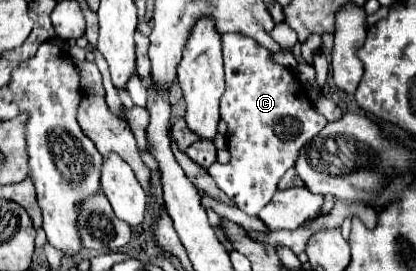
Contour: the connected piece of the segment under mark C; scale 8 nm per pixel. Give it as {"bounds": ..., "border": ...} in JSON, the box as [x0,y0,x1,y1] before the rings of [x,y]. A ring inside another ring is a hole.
{"bounds":[207,33,328,215],"border":[[[224,33],[222,53],[226,90],[220,100],[220,117],[228,125],[228,151],[232,159],[227,164],[214,162],[207,172],[242,211],[258,215],[276,193],[282,175],[294,167],[298,151],[328,121],[316,113],[312,101],[302,101],[310,97],[296,75],[292,73],[290,77],[290,69],[278,65],[272,53],[264,51],[254,39]]]}

